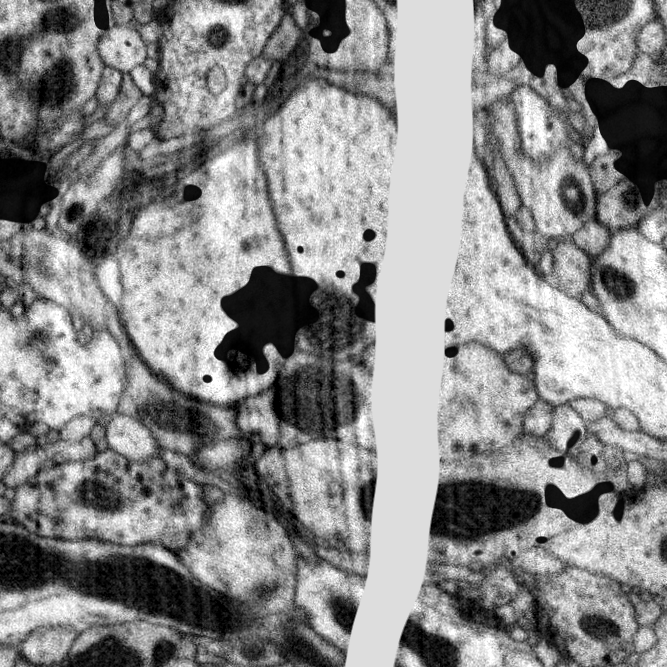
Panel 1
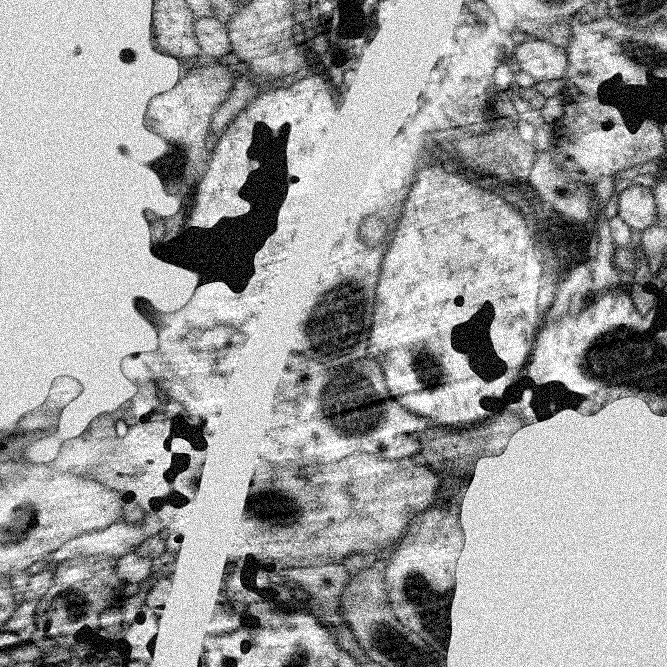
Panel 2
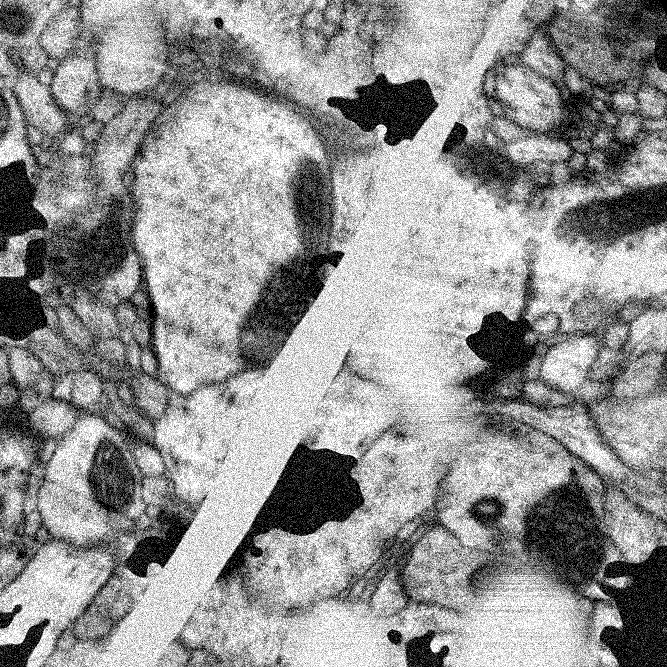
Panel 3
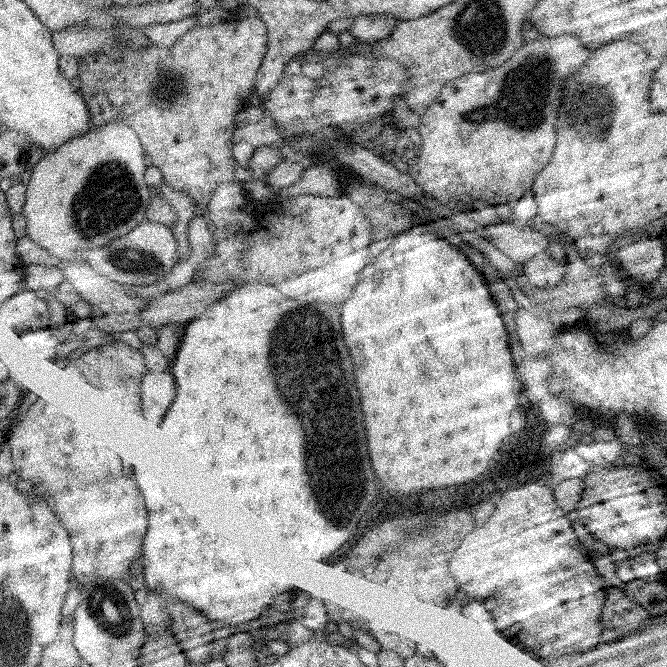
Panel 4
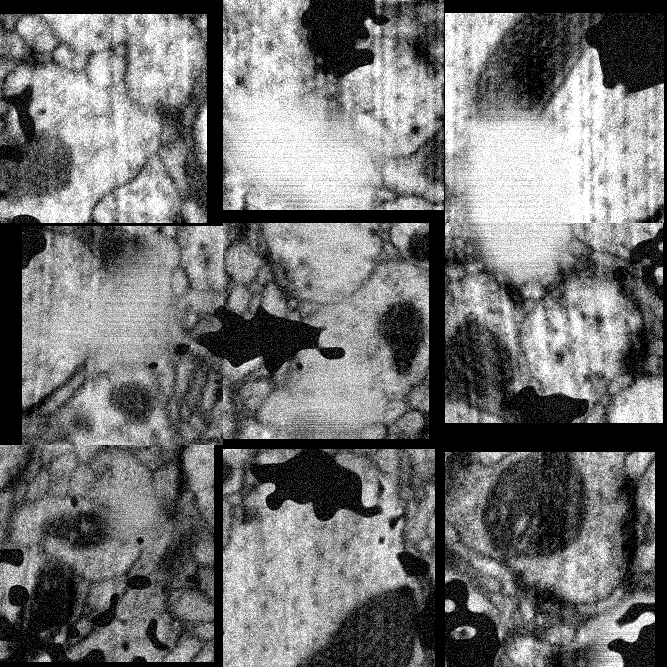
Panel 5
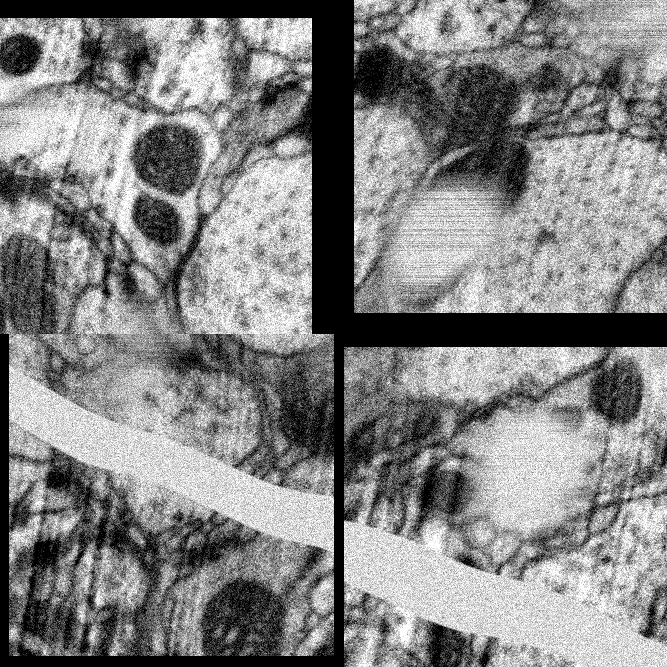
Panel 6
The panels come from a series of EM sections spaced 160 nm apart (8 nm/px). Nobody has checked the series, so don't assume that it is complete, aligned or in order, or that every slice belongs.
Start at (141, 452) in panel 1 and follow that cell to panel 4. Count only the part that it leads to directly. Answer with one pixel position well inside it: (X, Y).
(546, 271)

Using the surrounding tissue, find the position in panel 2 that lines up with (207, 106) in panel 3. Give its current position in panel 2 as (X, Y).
(303, 89)

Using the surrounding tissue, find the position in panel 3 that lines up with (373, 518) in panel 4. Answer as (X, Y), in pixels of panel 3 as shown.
(334, 138)

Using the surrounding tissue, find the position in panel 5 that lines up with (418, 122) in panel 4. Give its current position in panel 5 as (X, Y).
(323, 89)

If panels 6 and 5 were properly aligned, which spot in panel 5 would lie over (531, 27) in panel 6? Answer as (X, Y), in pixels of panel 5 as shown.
(524, 299)

